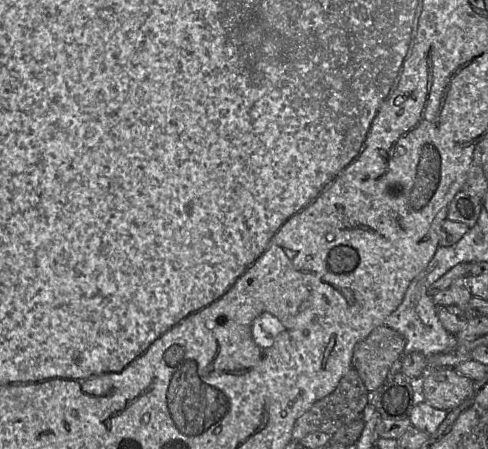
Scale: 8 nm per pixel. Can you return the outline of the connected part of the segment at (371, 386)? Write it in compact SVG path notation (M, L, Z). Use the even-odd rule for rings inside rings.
M380 325L354 347L352 367L368 392L378 390L385 383L389 372L403 356L405 344L399 332Z

